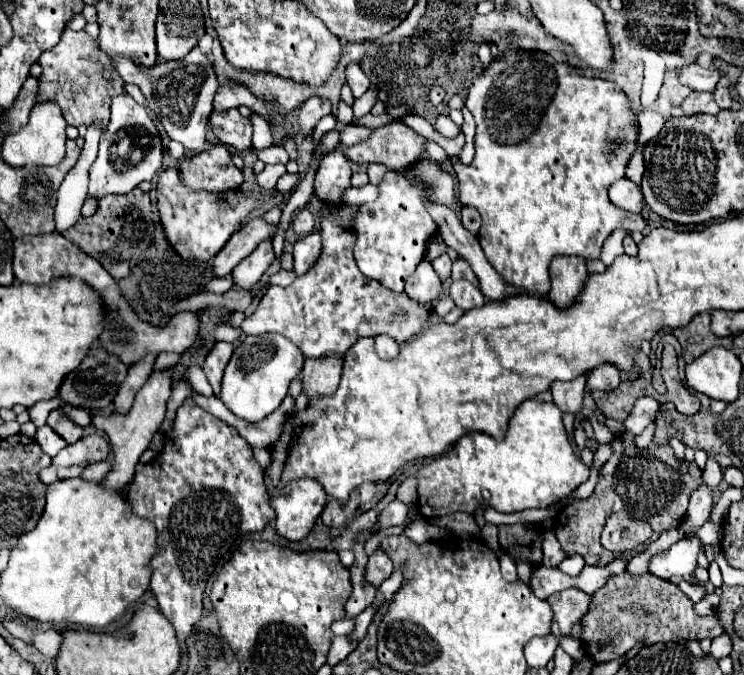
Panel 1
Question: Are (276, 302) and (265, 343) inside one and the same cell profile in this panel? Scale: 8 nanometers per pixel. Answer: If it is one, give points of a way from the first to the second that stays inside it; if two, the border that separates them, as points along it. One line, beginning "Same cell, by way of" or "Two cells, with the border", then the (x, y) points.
Two cells, with the border (243, 336), (279, 333), (291, 340), (292, 343), (295, 343), (306, 359)

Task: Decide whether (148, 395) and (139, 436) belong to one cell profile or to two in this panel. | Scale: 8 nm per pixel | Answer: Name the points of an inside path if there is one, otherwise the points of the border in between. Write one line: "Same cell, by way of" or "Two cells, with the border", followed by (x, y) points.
Same cell, by way of (145, 415)

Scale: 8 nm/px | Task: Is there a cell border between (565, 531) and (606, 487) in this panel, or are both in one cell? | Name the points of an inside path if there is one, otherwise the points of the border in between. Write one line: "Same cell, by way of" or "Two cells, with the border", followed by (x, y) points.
Same cell, by way of (574, 533)

